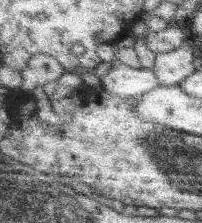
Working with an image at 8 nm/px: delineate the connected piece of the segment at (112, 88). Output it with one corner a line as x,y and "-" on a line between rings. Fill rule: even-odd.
117,59
113,62
115,67
101,78
107,91
124,98
139,98
161,86
154,70
129,67

